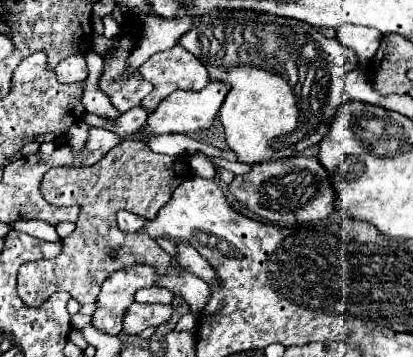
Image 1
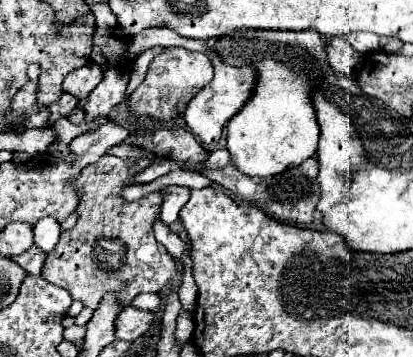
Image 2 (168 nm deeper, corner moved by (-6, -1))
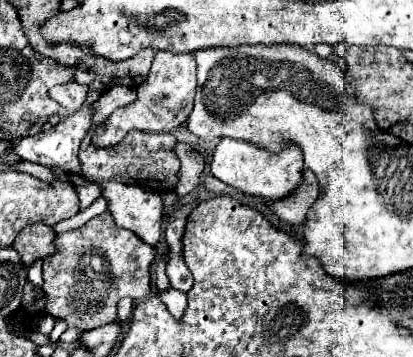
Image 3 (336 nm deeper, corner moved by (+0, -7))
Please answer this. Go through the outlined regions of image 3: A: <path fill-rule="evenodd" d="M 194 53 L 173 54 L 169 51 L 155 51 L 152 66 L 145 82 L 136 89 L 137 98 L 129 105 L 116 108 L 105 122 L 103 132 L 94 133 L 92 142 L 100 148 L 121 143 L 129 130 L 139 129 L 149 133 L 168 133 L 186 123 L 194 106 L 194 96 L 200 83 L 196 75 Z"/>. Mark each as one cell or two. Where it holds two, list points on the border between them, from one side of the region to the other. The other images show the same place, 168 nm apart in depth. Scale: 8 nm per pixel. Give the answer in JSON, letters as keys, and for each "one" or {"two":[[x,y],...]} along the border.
{"A":"one"}

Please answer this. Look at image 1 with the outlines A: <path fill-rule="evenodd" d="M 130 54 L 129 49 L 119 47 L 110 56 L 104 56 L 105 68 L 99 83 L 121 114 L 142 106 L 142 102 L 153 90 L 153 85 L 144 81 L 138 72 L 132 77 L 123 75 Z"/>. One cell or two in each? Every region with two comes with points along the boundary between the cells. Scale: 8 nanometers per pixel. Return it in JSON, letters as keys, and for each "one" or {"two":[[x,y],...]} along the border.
{"A":"one"}

